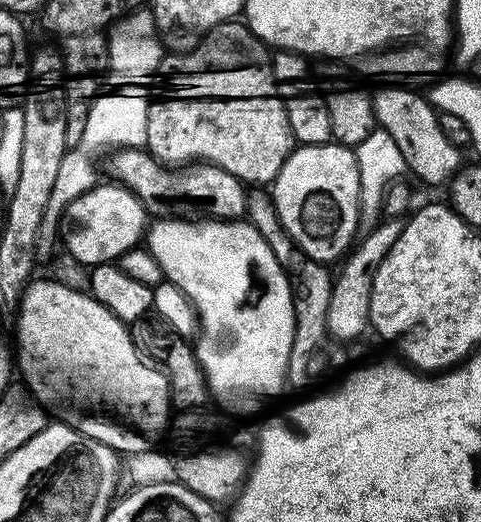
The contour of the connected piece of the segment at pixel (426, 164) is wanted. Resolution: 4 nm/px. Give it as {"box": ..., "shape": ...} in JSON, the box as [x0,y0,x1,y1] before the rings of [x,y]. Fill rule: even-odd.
{"box":[373,87,463,187],"shape":[[[381,87],[373,91],[373,111],[376,126],[380,130],[391,133],[395,145],[399,145],[399,153],[403,153],[406,168],[417,179],[437,187],[448,184],[449,180],[463,166],[462,148],[447,141],[447,133],[443,133],[438,112],[424,94],[416,95],[405,87]]]}

